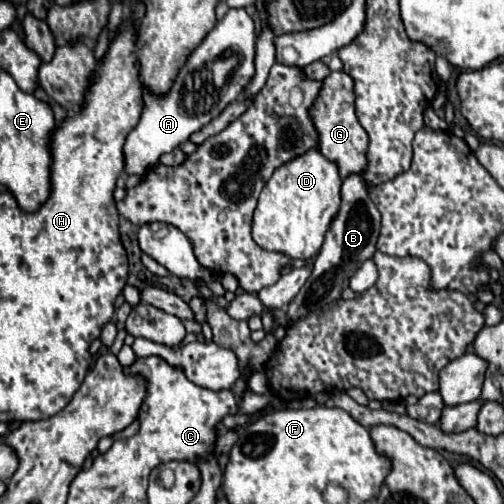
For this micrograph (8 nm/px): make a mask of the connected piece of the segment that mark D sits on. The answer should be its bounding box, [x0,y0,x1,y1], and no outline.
[253,149,341,261]

